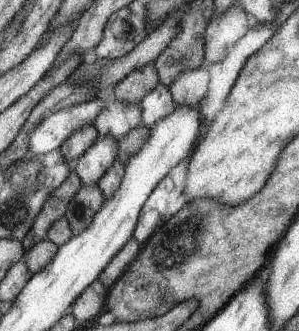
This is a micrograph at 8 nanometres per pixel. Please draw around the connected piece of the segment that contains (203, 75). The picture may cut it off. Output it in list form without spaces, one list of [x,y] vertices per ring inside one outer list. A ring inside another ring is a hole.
[[[207,69],[185,70],[179,74],[170,88],[176,104],[201,109],[201,104],[209,96],[211,80],[213,76]]]

